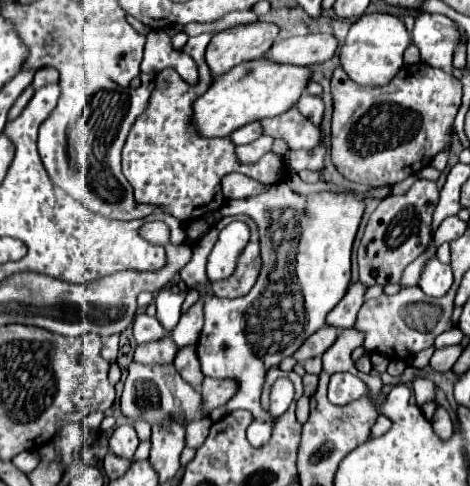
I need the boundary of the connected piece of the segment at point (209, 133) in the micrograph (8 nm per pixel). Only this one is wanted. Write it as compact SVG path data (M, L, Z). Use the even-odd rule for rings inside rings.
M262 60L238 64L230 72L216 76L210 88L194 102L194 112L192 112L194 130L202 138L224 138L250 122L278 116L298 102L310 78L312 76L308 68L302 66L274 64Z

